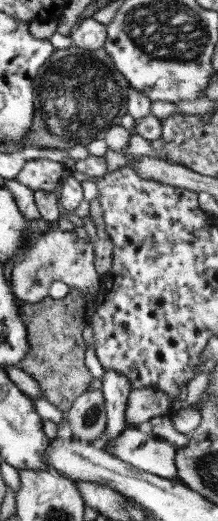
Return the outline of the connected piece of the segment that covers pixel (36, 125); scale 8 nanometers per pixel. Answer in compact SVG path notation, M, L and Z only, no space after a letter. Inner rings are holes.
M73 44L64 50L54 49L34 79L35 117L23 148L67 149L77 142L105 138L105 132L127 114L130 89L129 82L113 65L104 47L85 51Z

